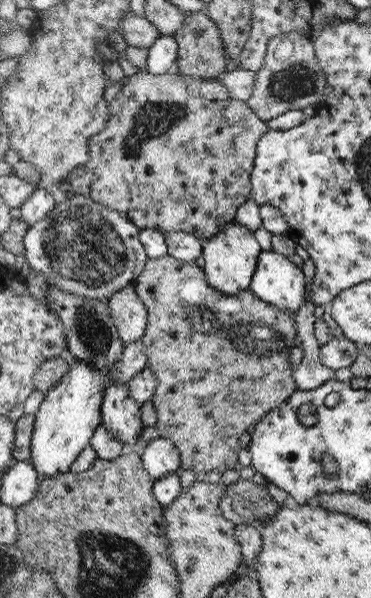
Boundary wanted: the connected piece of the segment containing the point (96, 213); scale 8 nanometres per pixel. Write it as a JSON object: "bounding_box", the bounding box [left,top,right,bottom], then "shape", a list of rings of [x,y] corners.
{"bounding_box":[24,193,150,302],"shape":[[[78,193],[71,199],[61,200],[46,219],[31,227],[26,235],[27,250],[24,255],[33,270],[45,274],[48,282],[58,286],[60,290],[109,302],[116,292],[136,284],[145,271],[150,256],[141,240],[141,231],[128,214],[108,207],[90,195]]]}

